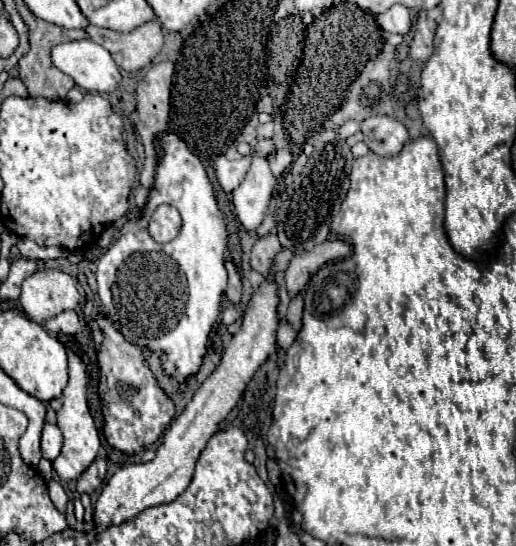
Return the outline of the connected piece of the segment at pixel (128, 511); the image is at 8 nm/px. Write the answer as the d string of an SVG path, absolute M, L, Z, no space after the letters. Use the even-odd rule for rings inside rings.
M264 282L258 292L254 292L248 308L244 310L242 328L234 334L230 346L226 348L220 366L208 376L208 380L196 390L184 412L168 426L162 436L162 444L156 450L156 458L148 464L128 464L122 466L104 486L96 502L96 524L116 524L134 518L140 510L148 506L160 506L176 500L190 484L196 460L204 450L210 436L218 430L218 424L230 414L244 394L246 384L256 374L256 370L266 362L276 350L276 282Z

